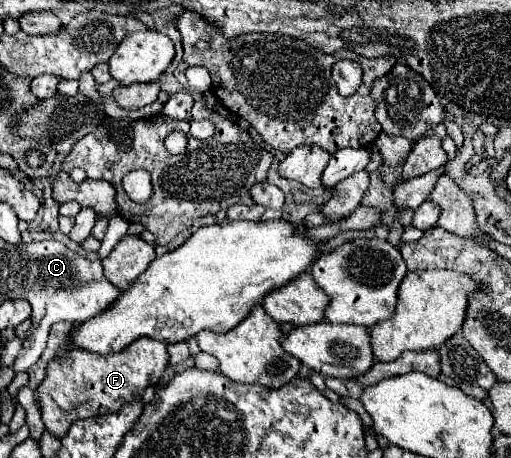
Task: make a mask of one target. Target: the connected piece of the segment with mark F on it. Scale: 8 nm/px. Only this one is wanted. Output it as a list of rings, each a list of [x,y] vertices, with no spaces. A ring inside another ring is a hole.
[[[138,339],[136,343],[128,345],[120,353],[110,355],[96,355],[82,349],[66,349],[62,357],[54,359],[48,365],[46,379],[38,387],[40,391],[40,405],[42,405],[42,419],[46,429],[54,437],[64,437],[68,433],[72,421],[88,419],[104,413],[120,411],[122,405],[128,405],[144,393],[146,387],[156,385],[168,367],[168,351],[162,341],[156,339]],[[62,359],[70,359],[62,363]]]

